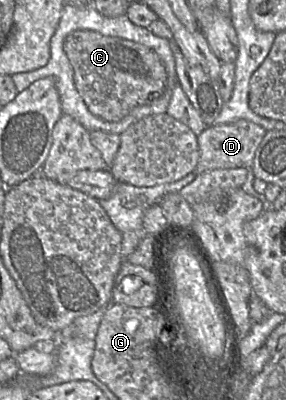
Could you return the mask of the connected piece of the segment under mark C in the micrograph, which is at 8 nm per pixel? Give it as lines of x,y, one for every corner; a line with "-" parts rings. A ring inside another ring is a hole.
90,30
69,34
63,49
73,69
75,87
88,110
96,117
118,122
134,108
159,98
168,85
164,63
151,48
126,39

